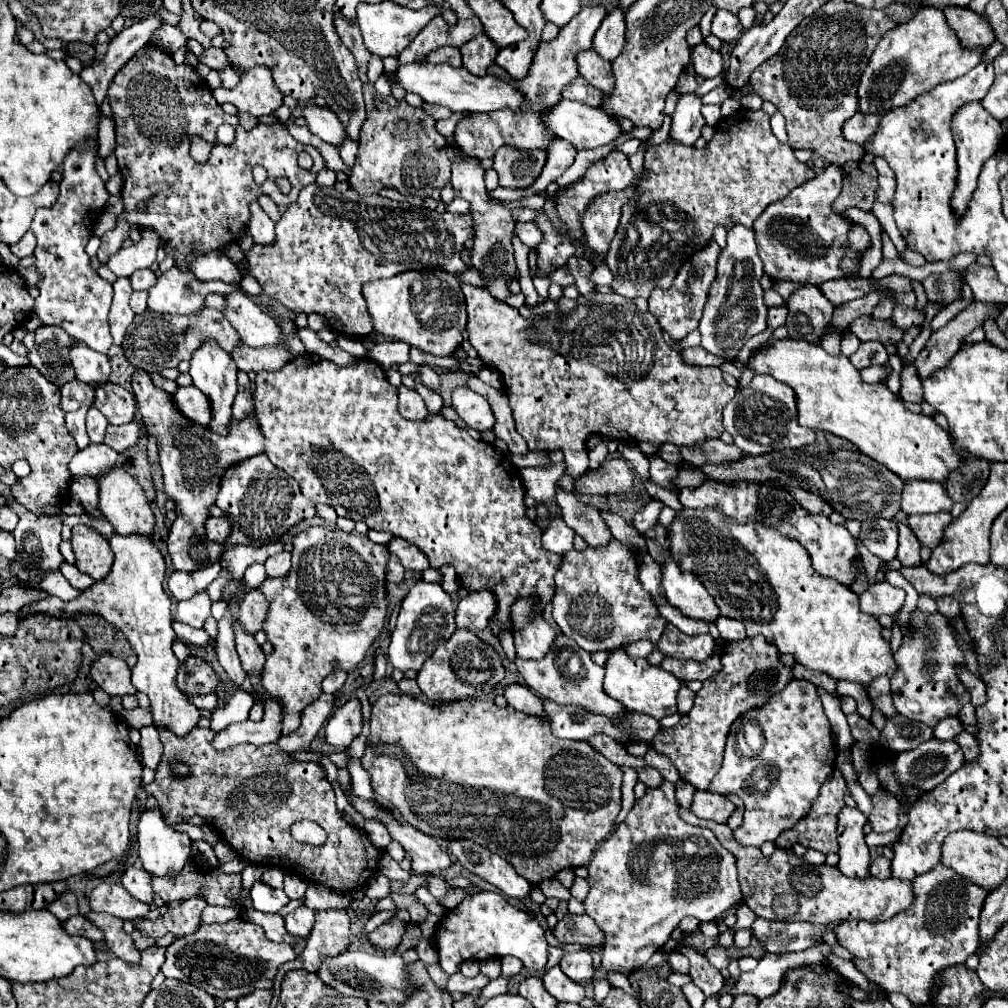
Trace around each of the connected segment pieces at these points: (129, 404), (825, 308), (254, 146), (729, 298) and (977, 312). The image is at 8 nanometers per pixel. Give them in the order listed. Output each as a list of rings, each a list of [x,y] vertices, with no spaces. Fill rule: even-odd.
[[[101,384],[95,388],[95,402],[93,406],[105,414],[109,424],[127,424],[133,420],[137,410],[137,400],[133,392],[125,390],[119,384]]]
[[[805,284],[795,290],[787,302],[789,338],[817,342],[831,322],[835,306],[821,294],[817,286]]]
[[[147,46],[145,52],[145,58],[141,58],[141,54],[131,58],[109,86],[109,106],[113,110],[117,142],[115,156],[123,176],[121,198],[125,210],[119,214],[117,228],[101,238],[97,258],[105,264],[109,256],[121,248],[123,240],[129,238],[131,226],[137,230],[151,228],[161,236],[175,264],[187,270],[185,260],[191,252],[223,250],[239,238],[249,222],[247,206],[257,202],[259,194],[269,194],[275,204],[289,206],[295,202],[301,188],[315,182],[325,162],[317,148],[297,142],[283,124],[259,124],[257,132],[243,130],[237,116],[223,112],[209,86],[193,68],[185,64],[177,66],[173,58],[157,46]],[[223,122],[235,128],[235,140],[231,144],[217,144],[215,130]],[[189,134],[201,134],[213,146],[205,164],[197,164],[189,156]],[[299,152],[311,154],[313,166],[309,170],[297,166]],[[253,166],[263,166],[269,174],[261,186],[253,180]],[[281,176],[291,182],[287,196],[281,194],[275,184],[275,178]],[[141,202],[147,204],[145,210],[137,208]]]
[[[735,224],[729,234],[727,234],[727,248],[721,252],[719,262],[717,262],[717,278],[715,284],[711,284],[709,300],[703,310],[703,318],[699,322],[699,332],[701,332],[701,348],[705,348],[713,356],[721,356],[725,360],[733,360],[737,352],[745,346],[745,342],[763,332],[767,328],[767,308],[763,304],[763,288],[759,286],[759,278],[763,276],[763,264],[757,254],[757,244],[755,244],[755,232],[751,228],[745,228],[741,224]]]
[[[971,300],[971,304],[969,304],[965,310],[961,310],[961,312],[959,312],[953,320],[949,320],[941,330],[935,330],[935,332],[931,334],[927,346],[921,350],[921,354],[919,354],[917,360],[915,360],[915,368],[917,368],[917,372],[919,372],[919,378],[923,380],[923,378],[927,378],[931,372],[943,368],[943,366],[955,356],[955,352],[959,350],[959,346],[961,346],[961,342],[965,340],[965,336],[969,336],[977,326],[981,326],[983,320],[995,320],[1001,310],[1003,310],[1003,308],[995,308],[995,304],[983,304],[981,300]]]

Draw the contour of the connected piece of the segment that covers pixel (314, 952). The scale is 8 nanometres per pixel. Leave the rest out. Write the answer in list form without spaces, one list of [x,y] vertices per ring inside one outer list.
[[[321,910],[321,912],[317,912],[315,926],[313,926],[311,936],[307,938],[307,946],[305,946],[303,954],[297,960],[287,962],[279,968],[279,972],[275,976],[275,986],[273,986],[273,1000],[279,1000],[281,982],[289,970],[303,968],[309,972],[319,972],[325,958],[339,956],[347,950],[349,932],[351,932],[349,922],[351,922],[351,918],[345,910]]]

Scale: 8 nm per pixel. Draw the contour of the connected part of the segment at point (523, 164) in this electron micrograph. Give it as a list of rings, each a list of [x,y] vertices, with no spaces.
[[[499,148],[493,158],[493,168],[499,174],[499,186],[525,188],[531,186],[541,174],[547,160],[545,150],[521,150],[521,148]]]

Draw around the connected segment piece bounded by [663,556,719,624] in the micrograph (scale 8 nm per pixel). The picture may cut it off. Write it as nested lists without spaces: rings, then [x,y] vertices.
[[[671,556],[663,566],[663,590],[667,602],[679,608],[683,616],[703,620],[707,624],[717,622],[719,608],[715,600],[711,600],[703,584],[693,574],[683,574],[679,564],[673,562]]]

